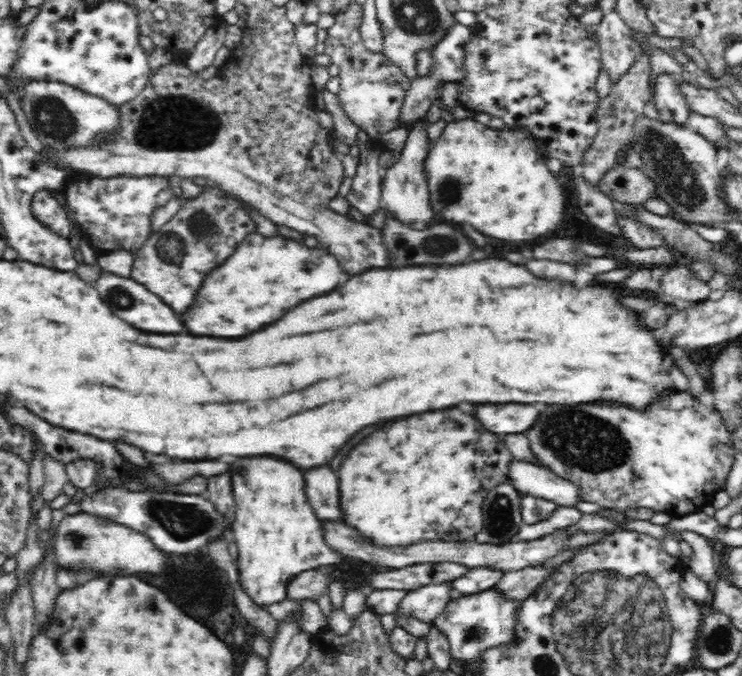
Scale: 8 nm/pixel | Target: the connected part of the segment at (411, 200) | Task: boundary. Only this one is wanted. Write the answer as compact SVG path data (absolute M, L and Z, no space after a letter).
M426 117L418 119L406 136L400 158L385 170L381 186L381 201L383 208L388 210L397 221L412 227L424 227L435 222L437 217L431 208L430 190L425 171L426 157L429 155L432 142L426 129L430 123Z

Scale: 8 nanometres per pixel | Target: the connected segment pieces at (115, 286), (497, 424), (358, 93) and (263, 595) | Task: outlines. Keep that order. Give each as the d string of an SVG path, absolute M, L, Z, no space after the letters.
M103 270L92 286L98 290L102 300L106 300L106 304L110 304L110 308L116 316L122 316L122 320L126 320L128 324L132 324L138 330L154 332L154 334L180 334L180 332L186 332L186 326L180 320L180 316L168 304L164 304L156 294L152 294L146 286L142 286L131 276L121 277L113 272Z
M482 404L476 410L488 430L500 434L526 433L540 418L540 410L532 404Z
M352 3L346 12L335 16L330 28L320 32L320 39L325 44L324 54L330 56L331 63L339 68L342 77L337 94L341 107L354 124L365 128L377 140L380 134L394 128L400 104L411 84L386 55L366 48L358 30L361 14L362 7Z
M254 456L232 462L235 543L239 550L237 566L243 587L258 604L284 599L284 585L292 574L308 568L338 564L350 557L334 548L325 537L324 521L318 518L304 490L304 472L280 458Z

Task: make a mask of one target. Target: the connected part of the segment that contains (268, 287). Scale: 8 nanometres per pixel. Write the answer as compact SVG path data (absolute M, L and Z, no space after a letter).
M251 233L242 240L242 244L238 245L234 256L230 256L230 260L226 260L226 264L222 264L218 272L212 272L206 278L206 284L198 300L194 300L194 308L190 308L190 312L186 312L182 320L186 320L186 326L196 336L216 336L216 338L248 336L280 320L290 308L302 304L304 300L334 290L340 284L342 272L344 270L338 263L338 258L321 244L313 248L308 246L307 242L297 242L281 235L262 236Z

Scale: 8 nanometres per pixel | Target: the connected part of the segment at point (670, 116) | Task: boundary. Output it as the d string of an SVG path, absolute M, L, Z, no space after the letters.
M664 73L657 78L656 92L653 99L658 121L666 125L686 126L691 110L682 97L670 75Z

